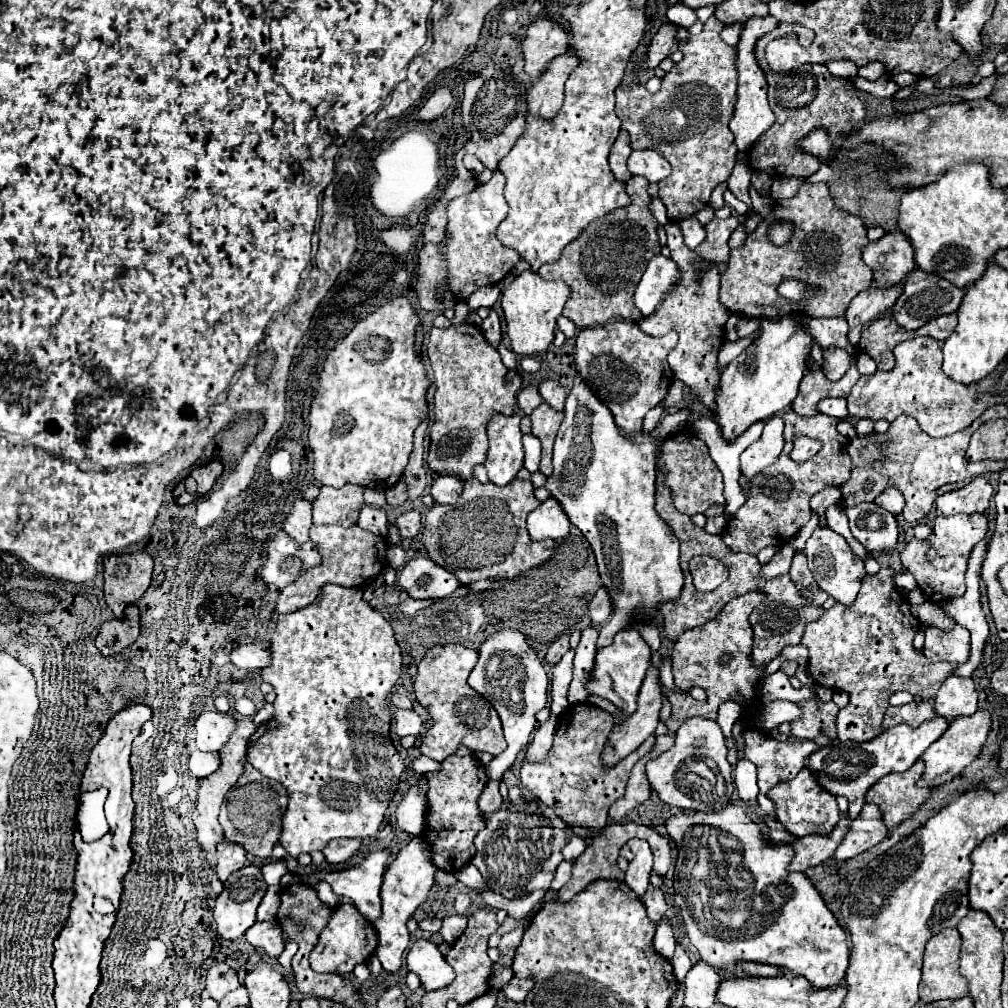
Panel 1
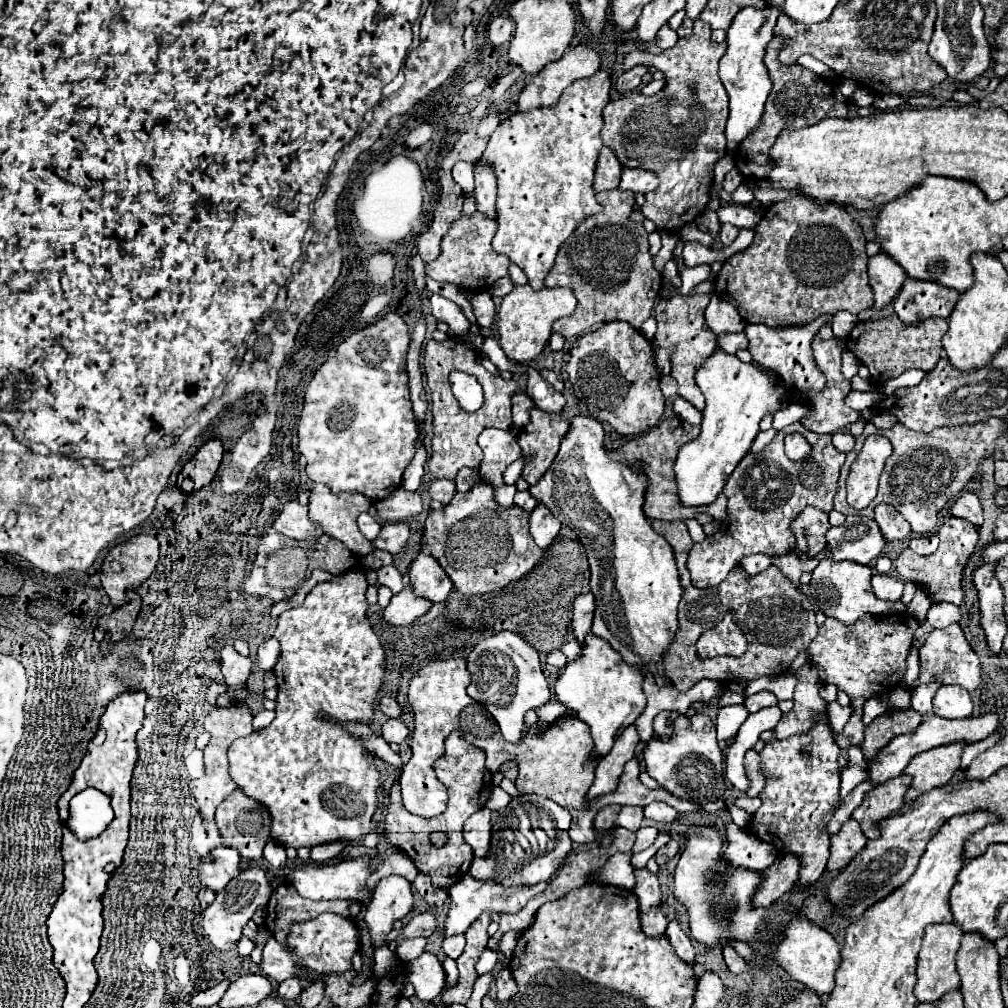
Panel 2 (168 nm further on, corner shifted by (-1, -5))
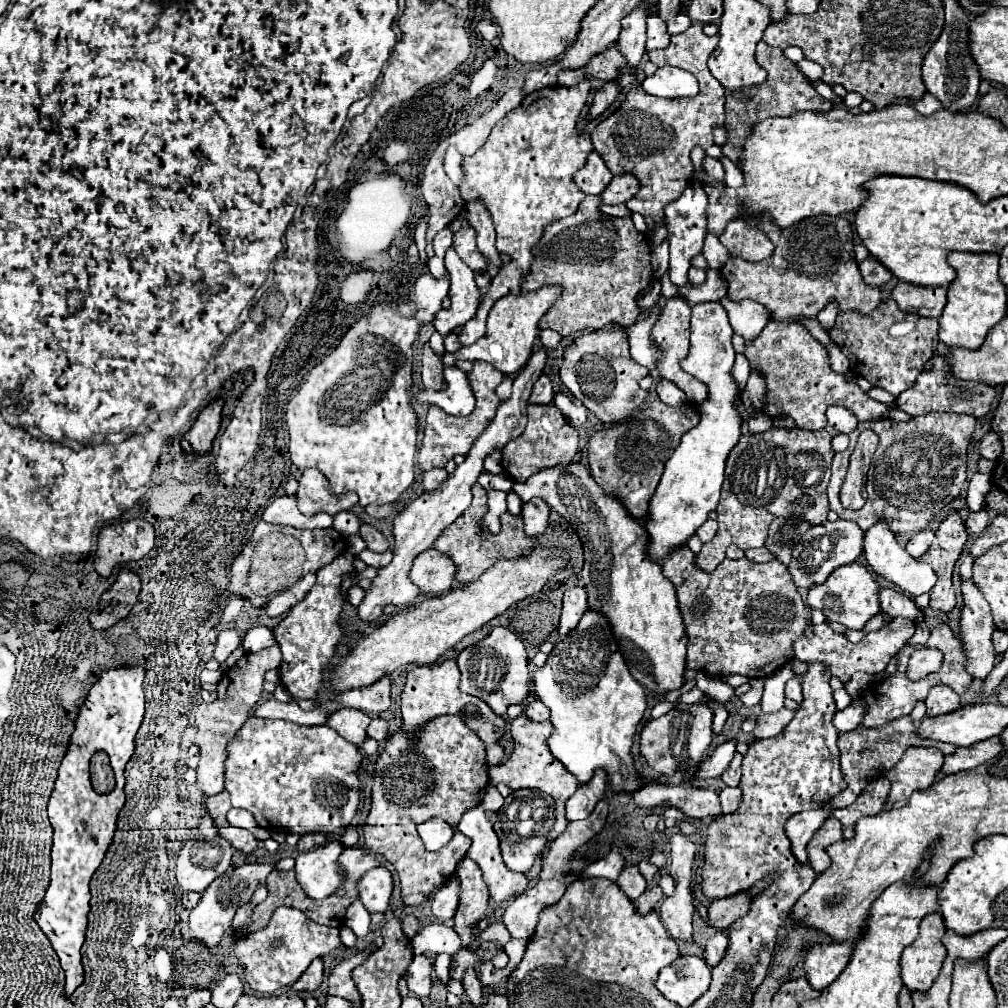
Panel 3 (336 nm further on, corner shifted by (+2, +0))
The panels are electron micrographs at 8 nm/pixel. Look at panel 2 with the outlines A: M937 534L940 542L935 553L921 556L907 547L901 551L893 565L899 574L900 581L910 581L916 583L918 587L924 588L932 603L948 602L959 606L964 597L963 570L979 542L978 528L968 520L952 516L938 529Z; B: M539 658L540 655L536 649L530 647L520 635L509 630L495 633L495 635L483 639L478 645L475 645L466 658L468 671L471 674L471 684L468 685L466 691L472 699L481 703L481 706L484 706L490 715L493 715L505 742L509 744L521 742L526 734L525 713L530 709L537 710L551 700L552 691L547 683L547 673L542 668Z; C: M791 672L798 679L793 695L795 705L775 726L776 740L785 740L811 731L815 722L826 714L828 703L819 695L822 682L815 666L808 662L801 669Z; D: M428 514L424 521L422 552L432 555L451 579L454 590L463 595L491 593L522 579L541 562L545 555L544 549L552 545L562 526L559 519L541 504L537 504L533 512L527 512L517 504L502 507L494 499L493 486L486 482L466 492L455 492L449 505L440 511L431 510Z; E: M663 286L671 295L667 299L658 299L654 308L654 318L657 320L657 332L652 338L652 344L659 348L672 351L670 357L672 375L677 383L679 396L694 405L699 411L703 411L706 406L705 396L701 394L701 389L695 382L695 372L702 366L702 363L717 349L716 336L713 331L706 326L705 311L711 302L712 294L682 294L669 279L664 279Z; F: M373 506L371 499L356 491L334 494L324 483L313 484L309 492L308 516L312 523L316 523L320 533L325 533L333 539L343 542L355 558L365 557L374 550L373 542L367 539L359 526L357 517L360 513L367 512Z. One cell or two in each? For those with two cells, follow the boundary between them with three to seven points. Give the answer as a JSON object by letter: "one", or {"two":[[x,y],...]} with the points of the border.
{"A":"one","B":"one","C":"one","D":{"two":[[530,512],[528,531],[533,541],[539,547],[544,548]]},"E":"one","F":"one"}

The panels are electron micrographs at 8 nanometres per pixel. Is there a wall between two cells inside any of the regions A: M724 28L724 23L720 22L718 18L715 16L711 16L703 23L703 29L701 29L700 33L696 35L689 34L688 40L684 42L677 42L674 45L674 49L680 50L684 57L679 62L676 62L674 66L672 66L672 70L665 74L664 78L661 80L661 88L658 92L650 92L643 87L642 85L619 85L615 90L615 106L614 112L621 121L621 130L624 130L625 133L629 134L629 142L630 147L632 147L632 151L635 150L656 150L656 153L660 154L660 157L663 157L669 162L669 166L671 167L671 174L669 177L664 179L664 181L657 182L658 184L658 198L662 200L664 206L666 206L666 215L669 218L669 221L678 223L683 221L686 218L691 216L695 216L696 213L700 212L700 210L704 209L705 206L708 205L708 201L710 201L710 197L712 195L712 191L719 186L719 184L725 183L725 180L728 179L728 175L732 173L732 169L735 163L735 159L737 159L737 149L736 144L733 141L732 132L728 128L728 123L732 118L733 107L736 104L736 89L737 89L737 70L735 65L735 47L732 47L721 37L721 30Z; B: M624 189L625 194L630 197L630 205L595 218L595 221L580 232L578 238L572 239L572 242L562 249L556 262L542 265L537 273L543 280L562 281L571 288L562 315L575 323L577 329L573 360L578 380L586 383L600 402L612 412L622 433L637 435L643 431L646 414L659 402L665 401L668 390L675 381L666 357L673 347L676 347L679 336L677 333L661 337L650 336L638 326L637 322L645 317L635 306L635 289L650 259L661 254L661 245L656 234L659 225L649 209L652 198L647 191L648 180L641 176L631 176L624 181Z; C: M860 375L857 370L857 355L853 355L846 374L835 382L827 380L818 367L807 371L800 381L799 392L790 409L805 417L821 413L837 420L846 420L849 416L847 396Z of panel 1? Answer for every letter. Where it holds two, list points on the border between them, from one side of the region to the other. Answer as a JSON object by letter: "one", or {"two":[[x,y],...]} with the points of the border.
{"A":"one","B":{"two":[[636,323],[630,319],[617,319],[584,327],[577,331]]},"C":{"two":[[846,399],[838,396],[824,397],[815,406],[818,412]]}}

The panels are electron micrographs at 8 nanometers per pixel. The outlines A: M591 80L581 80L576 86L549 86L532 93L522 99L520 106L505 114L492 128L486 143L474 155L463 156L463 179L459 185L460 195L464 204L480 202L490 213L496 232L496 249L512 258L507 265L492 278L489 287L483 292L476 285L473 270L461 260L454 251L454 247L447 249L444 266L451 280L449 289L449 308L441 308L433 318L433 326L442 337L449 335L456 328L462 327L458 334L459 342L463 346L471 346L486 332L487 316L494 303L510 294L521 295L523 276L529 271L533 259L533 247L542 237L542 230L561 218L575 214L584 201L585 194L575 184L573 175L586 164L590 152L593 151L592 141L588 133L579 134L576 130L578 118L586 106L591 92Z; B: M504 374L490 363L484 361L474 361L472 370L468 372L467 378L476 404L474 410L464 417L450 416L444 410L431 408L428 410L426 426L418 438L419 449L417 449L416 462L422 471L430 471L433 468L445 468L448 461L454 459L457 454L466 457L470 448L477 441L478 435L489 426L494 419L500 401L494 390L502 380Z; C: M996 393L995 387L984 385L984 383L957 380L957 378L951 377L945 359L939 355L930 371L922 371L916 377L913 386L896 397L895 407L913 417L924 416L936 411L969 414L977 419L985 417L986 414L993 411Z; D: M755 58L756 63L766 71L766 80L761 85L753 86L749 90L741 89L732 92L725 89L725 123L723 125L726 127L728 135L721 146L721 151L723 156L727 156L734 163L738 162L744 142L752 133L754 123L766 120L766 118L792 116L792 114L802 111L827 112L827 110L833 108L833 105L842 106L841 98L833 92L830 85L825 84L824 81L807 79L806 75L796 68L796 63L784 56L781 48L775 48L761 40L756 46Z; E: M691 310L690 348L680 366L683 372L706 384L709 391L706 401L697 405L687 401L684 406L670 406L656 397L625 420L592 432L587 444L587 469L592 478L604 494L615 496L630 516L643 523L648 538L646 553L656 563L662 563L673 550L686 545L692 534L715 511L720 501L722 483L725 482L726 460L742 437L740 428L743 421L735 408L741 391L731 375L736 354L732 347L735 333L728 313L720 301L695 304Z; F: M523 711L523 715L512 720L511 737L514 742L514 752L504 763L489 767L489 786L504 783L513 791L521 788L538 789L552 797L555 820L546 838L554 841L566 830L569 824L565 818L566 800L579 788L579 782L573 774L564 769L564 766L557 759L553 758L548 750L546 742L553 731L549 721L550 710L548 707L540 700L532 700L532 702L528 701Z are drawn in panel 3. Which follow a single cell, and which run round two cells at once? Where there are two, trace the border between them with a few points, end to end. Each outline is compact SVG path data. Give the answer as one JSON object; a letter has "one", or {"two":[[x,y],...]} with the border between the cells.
{"A":{"two":[[482,291],[475,314],[460,326]]},"B":"one","C":"one","D":{"two":[[809,80],[809,83],[825,99],[833,104]]},"E":{"two":[[697,405],[699,421],[681,437],[665,462],[659,481],[649,498],[643,522]]},"F":{"two":[[523,716],[533,721],[548,721]]}}

